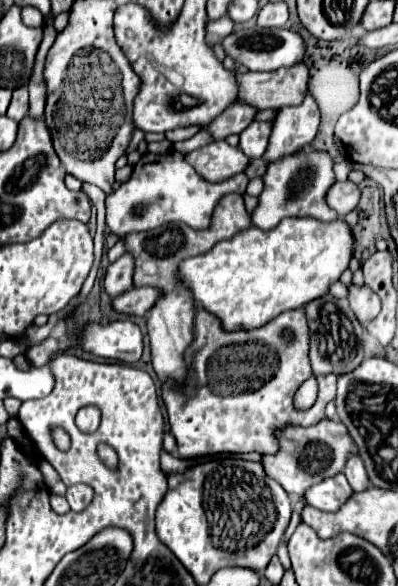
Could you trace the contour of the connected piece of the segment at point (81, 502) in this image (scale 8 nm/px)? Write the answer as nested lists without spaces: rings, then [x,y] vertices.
[[[75,484],[75,486],[67,488],[65,498],[67,498],[73,512],[81,512],[89,506],[89,502],[93,498],[93,488],[87,484]]]

